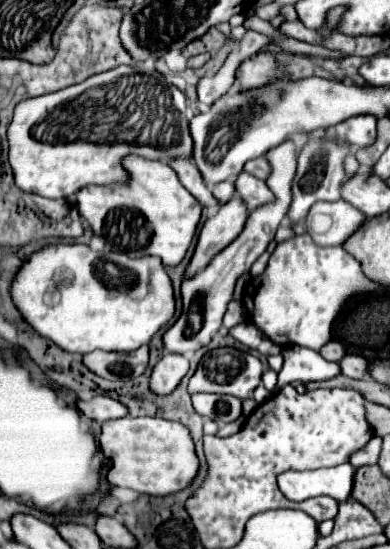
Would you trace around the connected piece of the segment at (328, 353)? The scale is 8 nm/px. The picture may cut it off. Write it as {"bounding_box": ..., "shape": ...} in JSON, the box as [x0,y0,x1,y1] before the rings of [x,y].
{"bounding_box":[320,341,346,361],"shape":[[[330,341],[330,343],[326,343],[326,345],[320,349],[320,355],[322,355],[324,359],[328,359],[328,361],[338,361],[338,359],[342,359],[344,353],[346,353],[346,351],[344,351],[344,345],[338,343],[338,341]]]}

